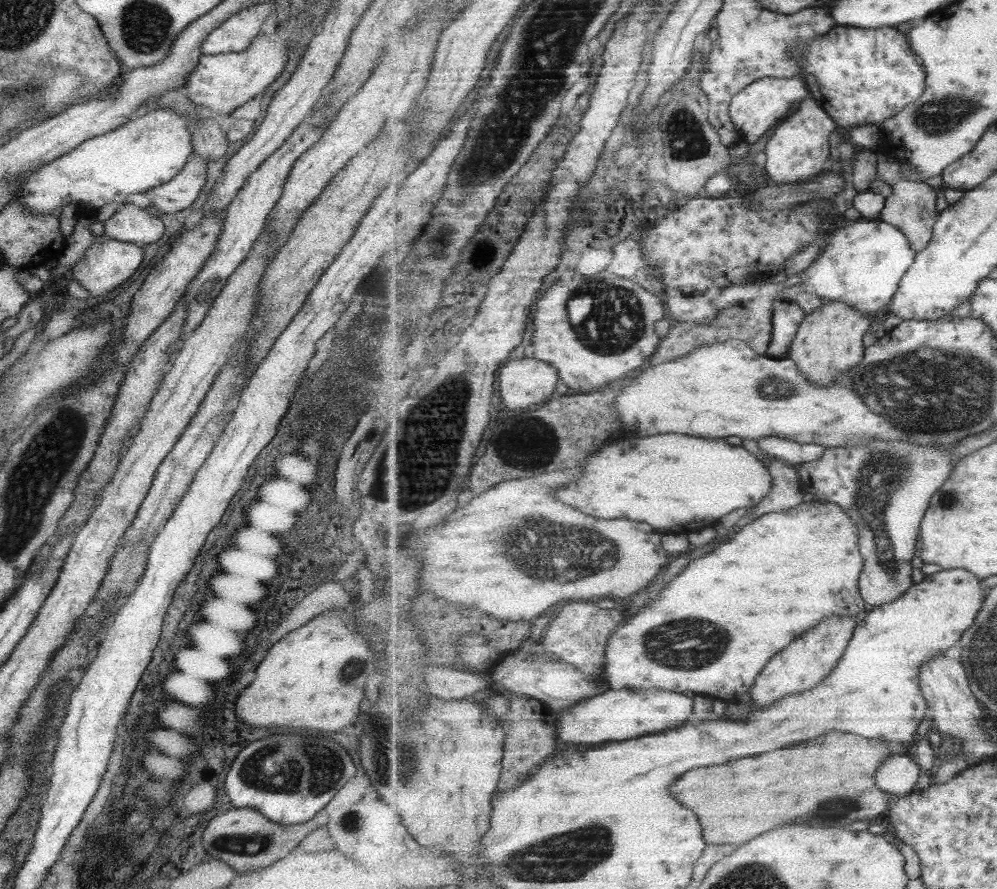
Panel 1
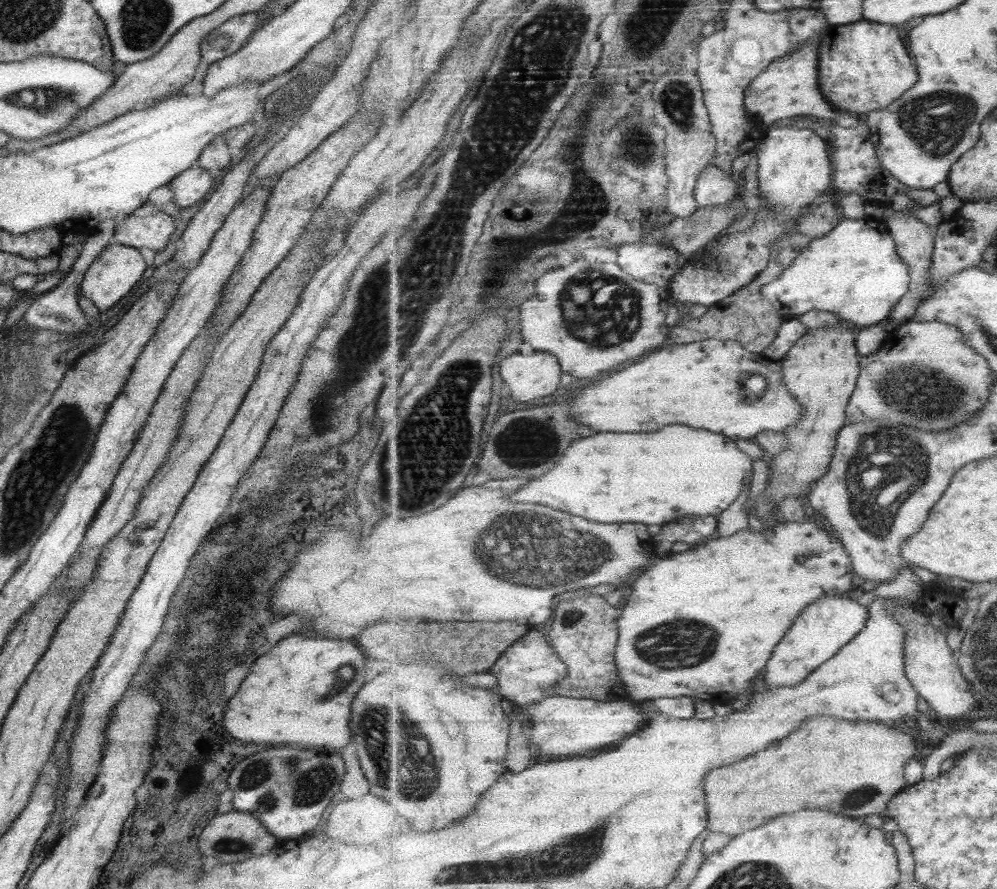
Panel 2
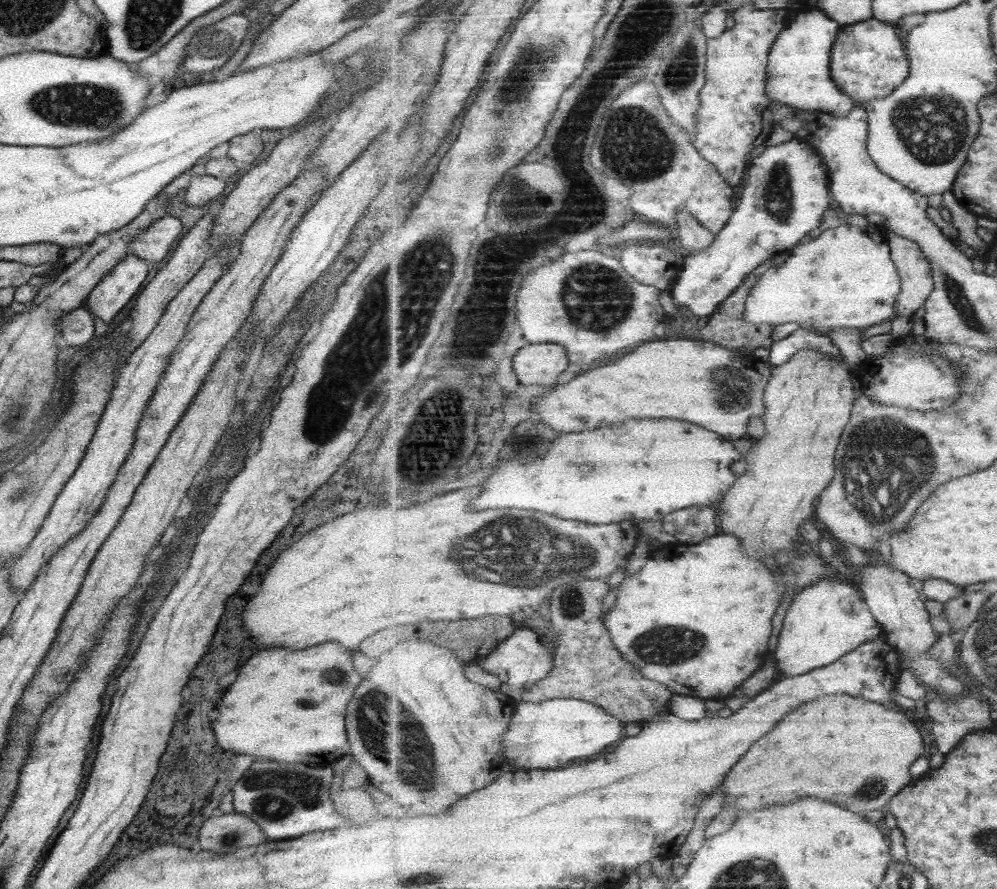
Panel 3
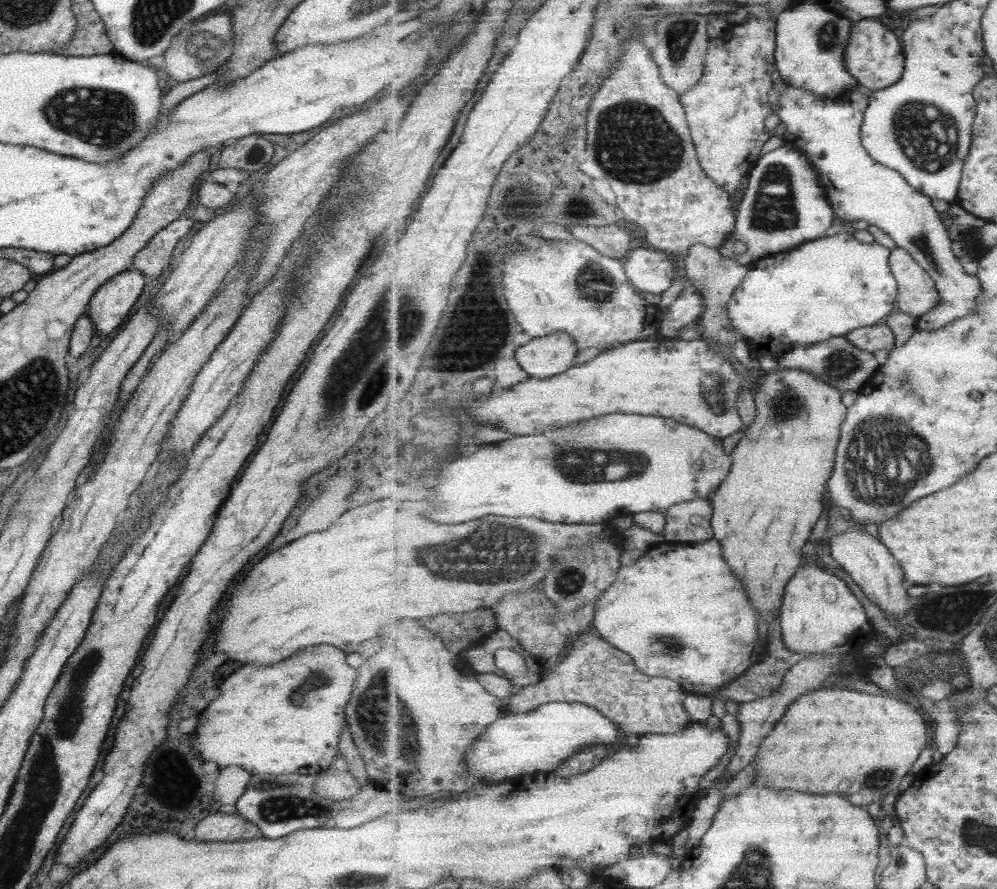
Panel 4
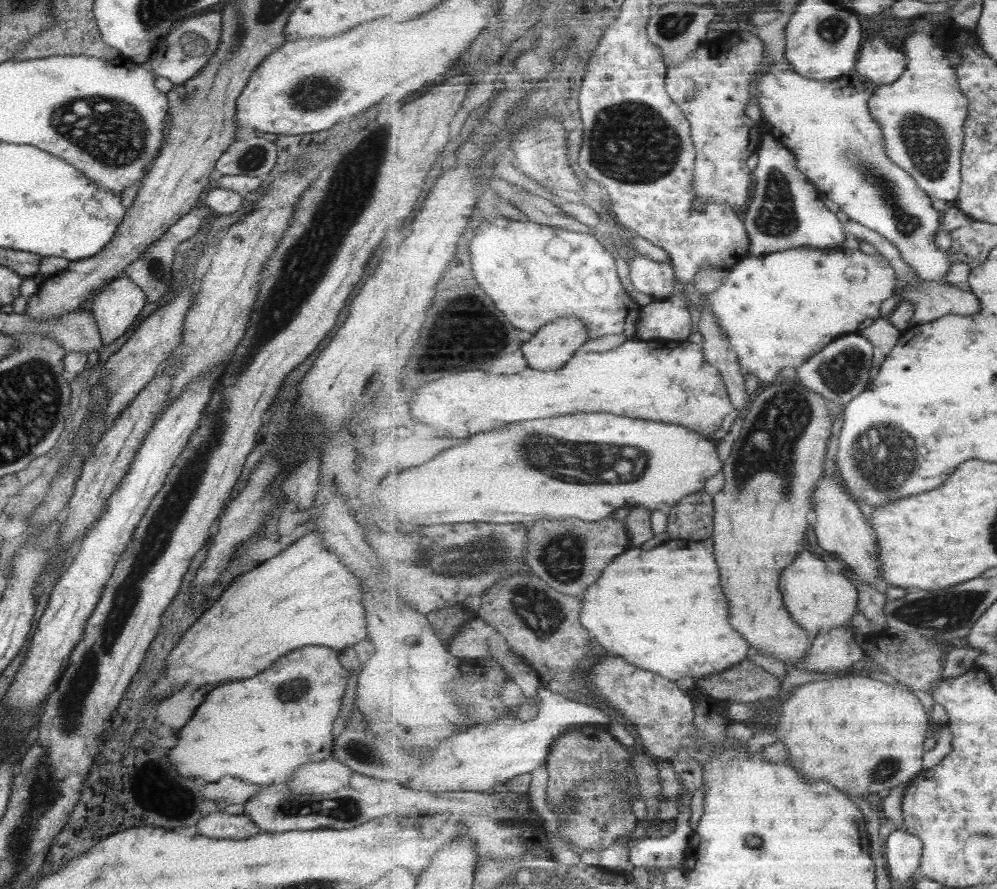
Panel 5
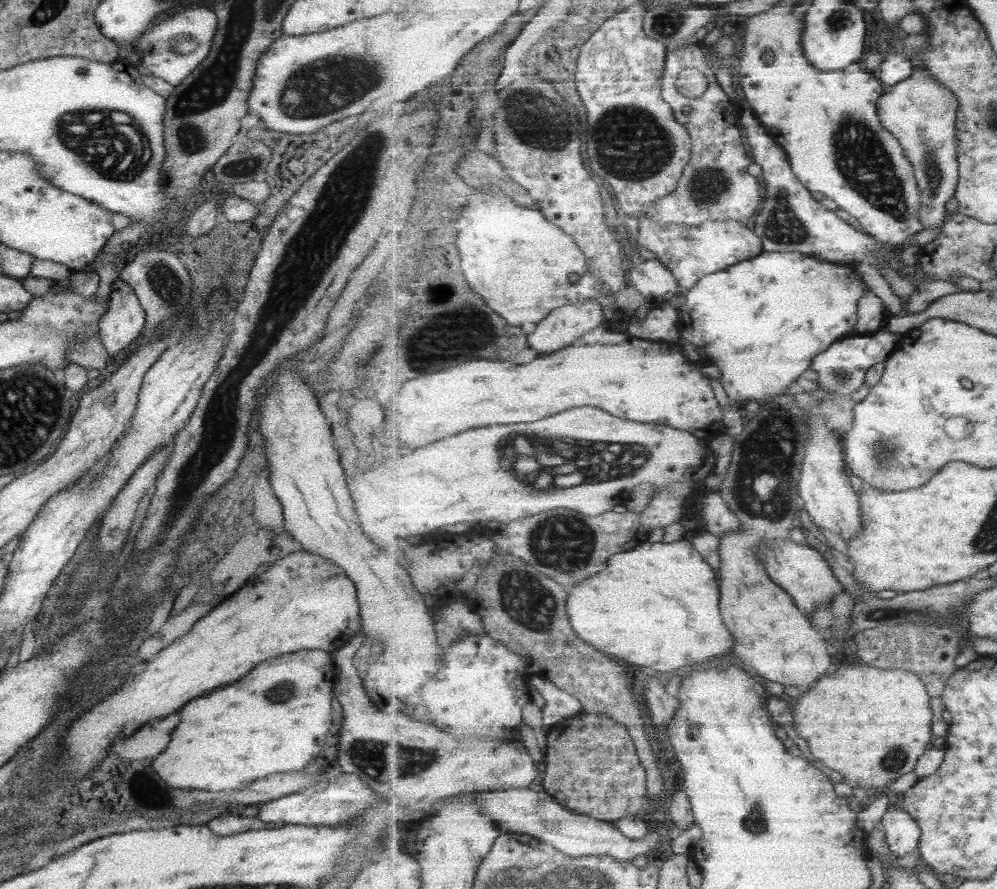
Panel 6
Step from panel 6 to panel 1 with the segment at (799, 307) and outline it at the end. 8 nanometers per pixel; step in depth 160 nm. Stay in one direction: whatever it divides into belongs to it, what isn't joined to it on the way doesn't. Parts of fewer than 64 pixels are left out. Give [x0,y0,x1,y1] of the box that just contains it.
[777,218,916,316]

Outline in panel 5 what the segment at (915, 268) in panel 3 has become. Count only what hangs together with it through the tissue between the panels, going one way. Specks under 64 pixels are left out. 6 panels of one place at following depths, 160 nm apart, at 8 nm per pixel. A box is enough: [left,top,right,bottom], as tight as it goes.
[899,280,981,324]

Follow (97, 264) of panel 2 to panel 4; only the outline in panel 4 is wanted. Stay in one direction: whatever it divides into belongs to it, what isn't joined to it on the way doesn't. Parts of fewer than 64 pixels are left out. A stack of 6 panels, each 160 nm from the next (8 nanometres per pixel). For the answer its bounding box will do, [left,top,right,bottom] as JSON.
[86,268,145,337]

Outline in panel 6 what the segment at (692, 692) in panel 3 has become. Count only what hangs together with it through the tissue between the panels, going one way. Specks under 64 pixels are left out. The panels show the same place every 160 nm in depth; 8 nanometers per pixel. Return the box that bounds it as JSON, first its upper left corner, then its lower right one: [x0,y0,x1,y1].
[569,535,736,674]

